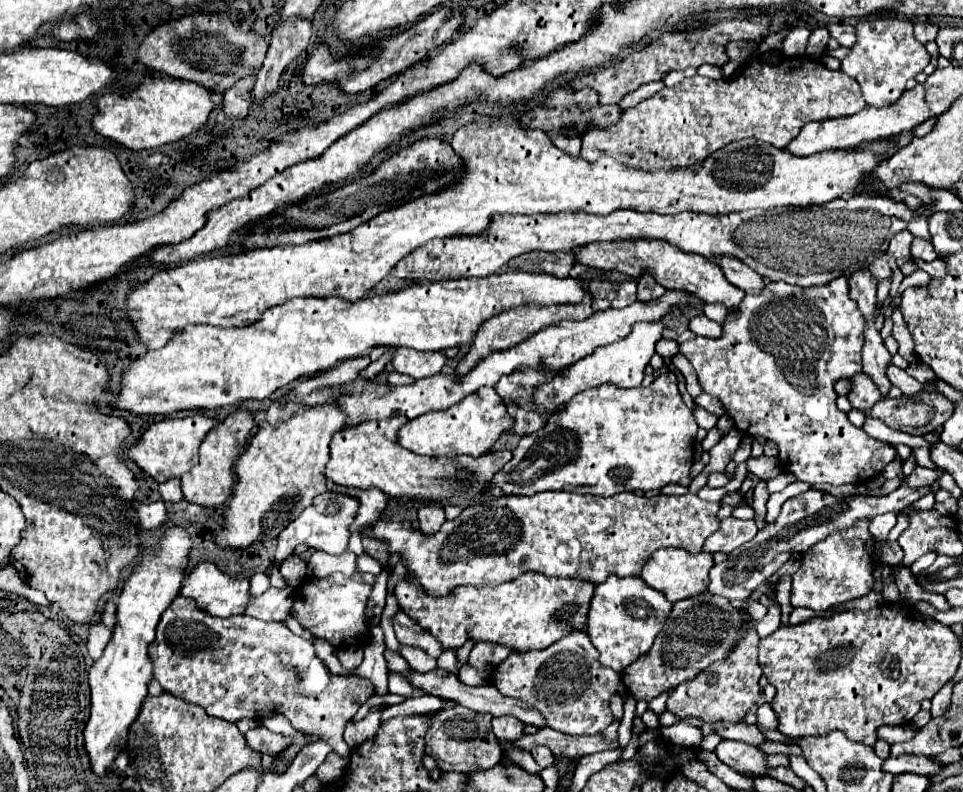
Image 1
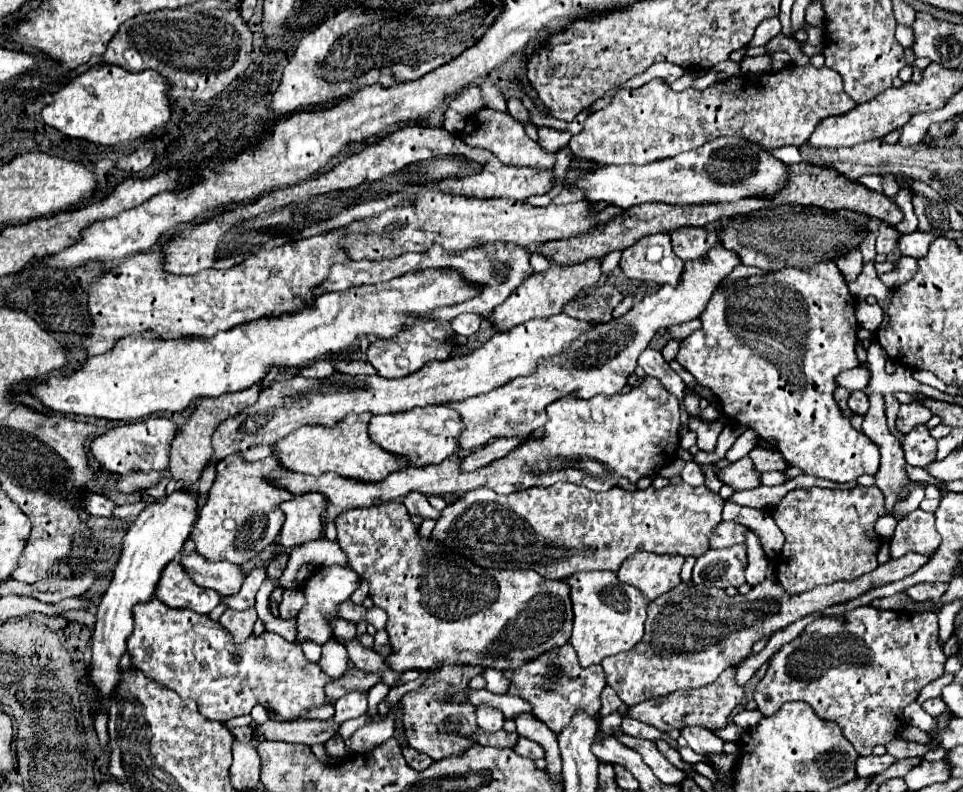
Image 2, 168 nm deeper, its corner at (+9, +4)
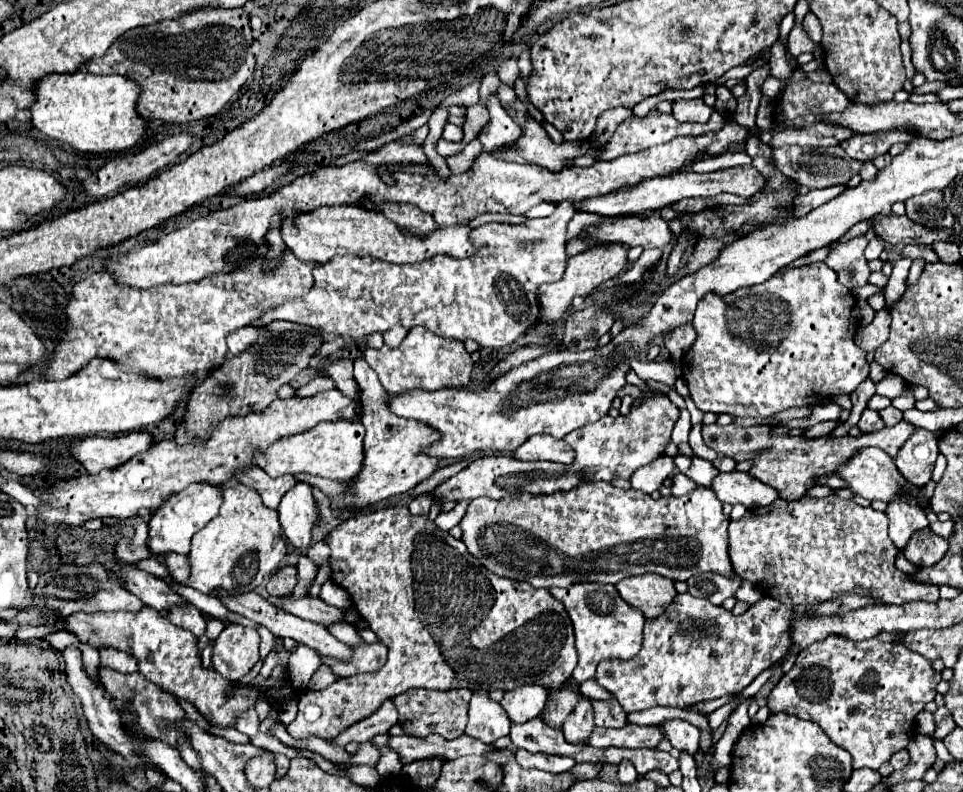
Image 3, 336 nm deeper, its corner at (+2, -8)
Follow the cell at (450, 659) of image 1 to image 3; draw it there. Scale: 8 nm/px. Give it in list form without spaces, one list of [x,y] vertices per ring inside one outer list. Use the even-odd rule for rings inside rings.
[[[385,701],[371,717],[359,721],[359,725],[351,725],[351,729],[345,729],[343,733],[339,733],[339,737],[335,737],[335,741],[331,743],[337,747],[345,747],[351,741],[365,743],[379,733],[387,733],[389,727],[395,723],[397,723],[397,709],[393,701]]]

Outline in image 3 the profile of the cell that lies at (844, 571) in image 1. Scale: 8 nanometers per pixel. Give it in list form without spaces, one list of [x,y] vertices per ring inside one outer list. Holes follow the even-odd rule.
[[[829,495],[825,499],[817,499],[817,497],[801,497],[799,501],[783,501],[783,499],[777,499],[773,501],[771,505],[767,507],[755,507],[755,509],[749,509],[745,513],[743,519],[739,521],[731,521],[729,523],[729,557],[731,557],[731,565],[733,569],[747,581],[751,581],[753,585],[757,585],[761,591],[765,591],[767,595],[787,603],[787,605],[813,605],[813,603],[821,603],[821,601],[829,601],[829,599],[835,599],[837,595],[841,593],[863,593],[863,595],[873,595],[877,599],[881,599],[883,603],[889,603],[889,605],[903,605],[907,601],[937,601],[939,599],[939,589],[935,585],[913,585],[907,581],[907,575],[901,573],[899,569],[895,569],[893,561],[897,557],[897,549],[893,545],[893,541],[889,539],[889,533],[887,533],[887,515],[883,511],[875,511],[873,507],[861,507],[857,505],[855,501],[845,501],[837,495]]]

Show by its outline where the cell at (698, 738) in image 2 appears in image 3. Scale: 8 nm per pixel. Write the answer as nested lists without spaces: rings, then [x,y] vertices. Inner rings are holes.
[[[673,719],[673,721],[661,723],[661,729],[675,749],[685,751],[691,757],[697,755],[697,751],[699,751],[699,729],[697,727],[693,727],[687,721]]]

